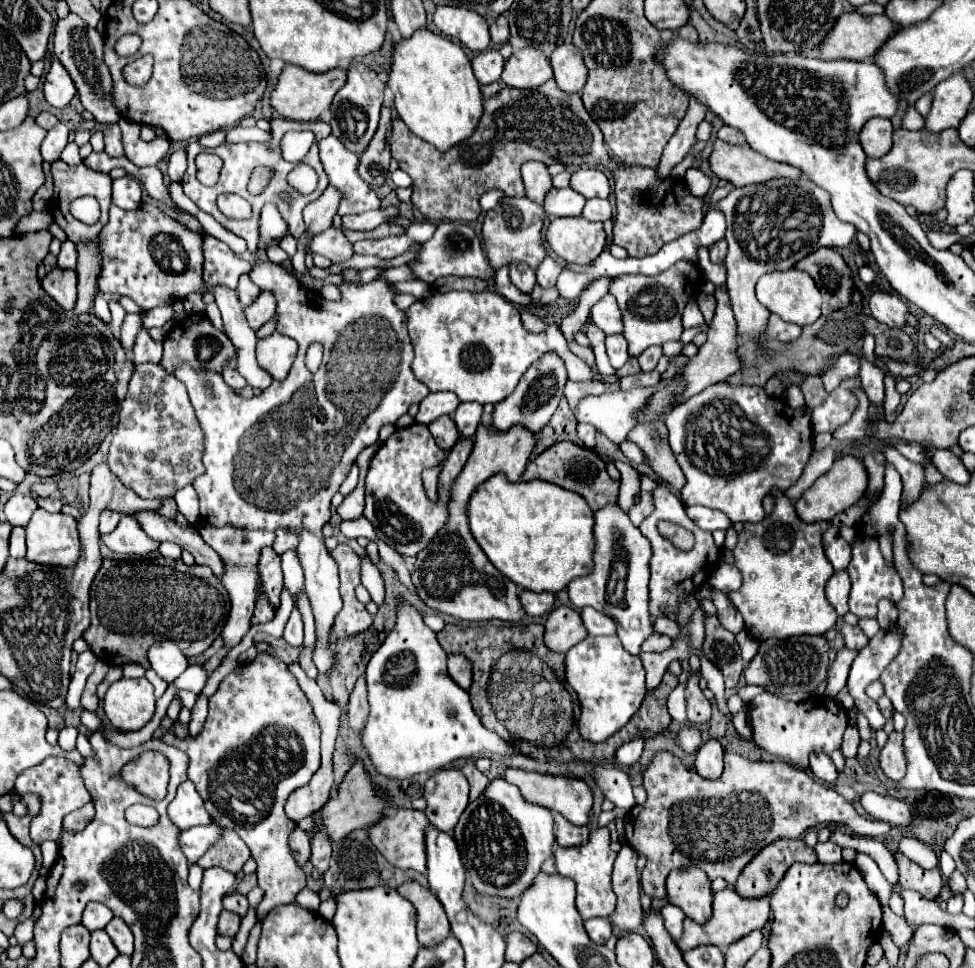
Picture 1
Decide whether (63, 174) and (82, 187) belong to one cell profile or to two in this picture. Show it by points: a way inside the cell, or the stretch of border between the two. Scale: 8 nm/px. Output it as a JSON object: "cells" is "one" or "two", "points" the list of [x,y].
{"cells":"one","points":[[74,178]]}

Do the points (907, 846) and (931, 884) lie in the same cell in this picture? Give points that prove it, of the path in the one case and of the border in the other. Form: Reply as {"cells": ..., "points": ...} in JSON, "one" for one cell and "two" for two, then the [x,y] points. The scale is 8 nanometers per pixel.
{"cells":"two","points":[[899,851],[911,859],[911,861],[918,863],[923,869],[930,870],[938,867]]}

